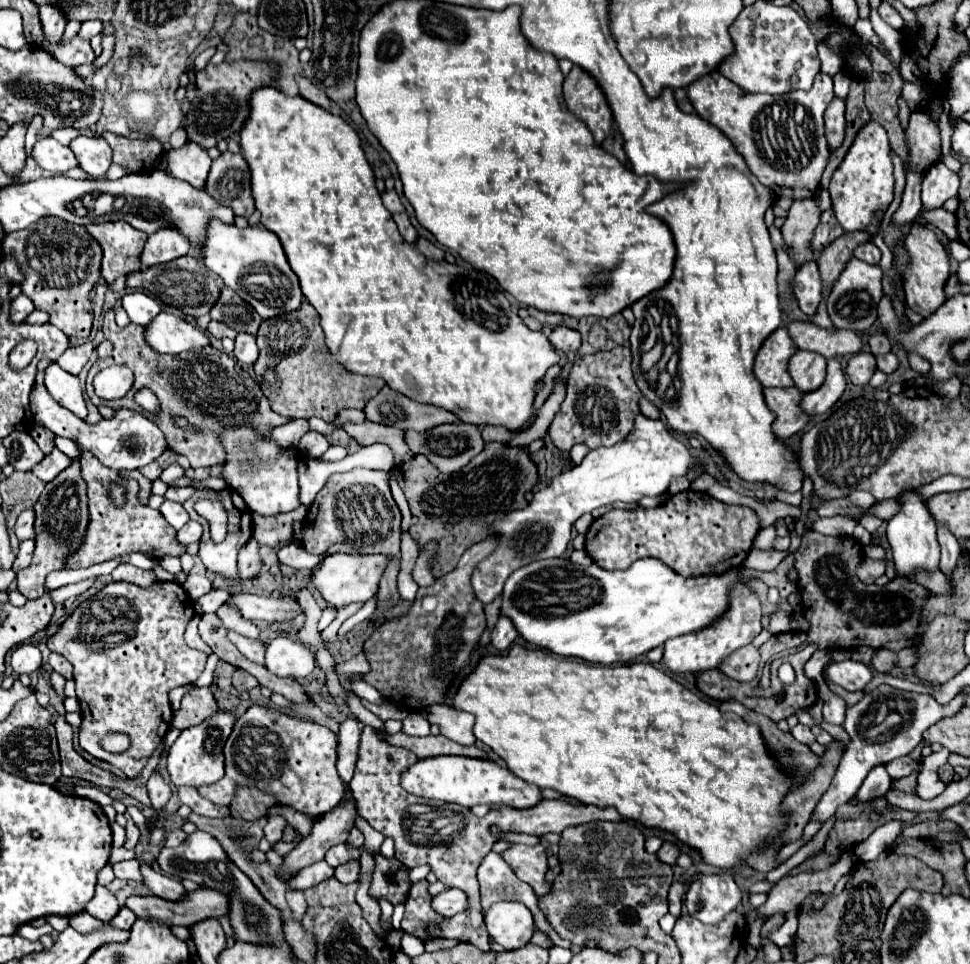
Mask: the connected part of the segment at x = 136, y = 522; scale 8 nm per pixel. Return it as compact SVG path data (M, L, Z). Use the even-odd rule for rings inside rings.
M82 449L80 465L82 465L82 477L88 483L90 525L88 525L88 533L86 533L84 545L68 559L68 565L72 569L90 567L94 563L116 559L116 557L122 557L122 555L128 555L128 553L134 553L134 551L144 553L144 555L154 557L154 559L162 559L166 555L180 557L180 555L186 553L186 547L176 543L176 529L166 523L162 513L140 503L140 499L138 499L138 491L140 491L138 481L120 479L118 471L104 467L86 449ZM110 485L124 485L126 487L126 501L124 501L122 507L116 507L112 503L112 497L110 497L110 491L108 491Z

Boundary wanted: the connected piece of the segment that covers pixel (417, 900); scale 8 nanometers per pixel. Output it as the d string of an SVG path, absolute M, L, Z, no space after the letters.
M416 881L410 889L410 895L404 903L406 913L402 919L402 929L418 939L426 941L434 941L428 939L428 931L432 925L440 923L440 919L444 919L442 915L436 915L436 911L432 911L432 895L428 893L428 881Z

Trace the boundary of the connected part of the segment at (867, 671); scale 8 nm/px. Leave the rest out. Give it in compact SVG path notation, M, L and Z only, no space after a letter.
M846 659L842 663L830 663L824 669L826 683L836 683L846 691L862 691L864 685L872 679L872 669L864 663Z

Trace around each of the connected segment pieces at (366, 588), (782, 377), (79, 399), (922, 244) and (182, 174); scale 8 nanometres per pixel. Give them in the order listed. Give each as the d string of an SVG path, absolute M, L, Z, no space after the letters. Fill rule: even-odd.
M334 553L328 559L324 559L324 563L320 565L320 569L312 575L310 585L314 587L314 591L326 599L328 603L336 605L336 607L344 607L348 603L366 603L370 597L376 595L378 583L382 579L382 573L386 571L390 563L388 555L348 555L348 553Z
M778 327L772 335L768 335L762 347L756 353L754 375L764 387L790 387L794 385L788 375L788 359L796 353L798 347L790 339L784 327Z
M52 361L44 371L44 385L48 393L66 409L70 409L80 419L86 419L86 403L82 395L82 387L78 377L68 375L68 371L60 369L56 361Z
M912 223L910 233L904 239L904 247L908 251L908 267L904 267L904 293L906 303L918 311L922 317L928 317L934 313L944 301L944 283L950 275L950 263L948 253L942 247L942 243L936 239L936 235L922 223Z
M184 143L180 149L168 149L168 173L172 177L188 181L192 187L202 189L208 171L210 171L210 155L198 143Z

